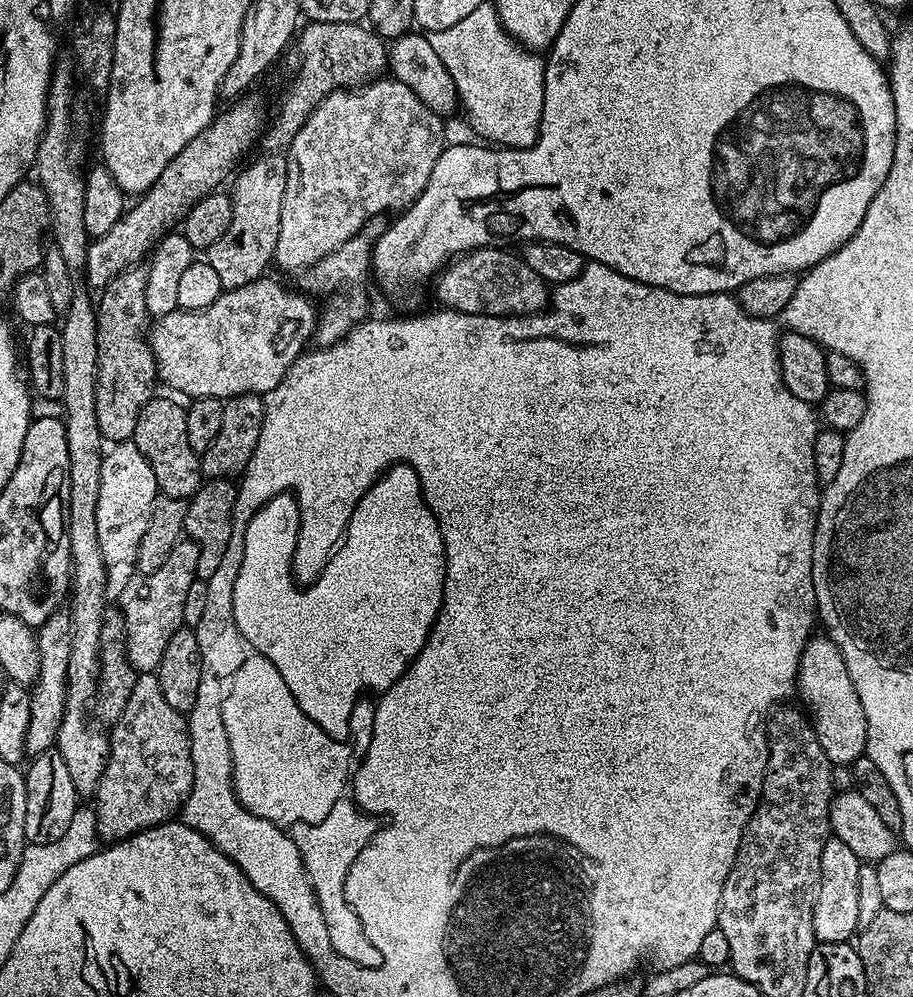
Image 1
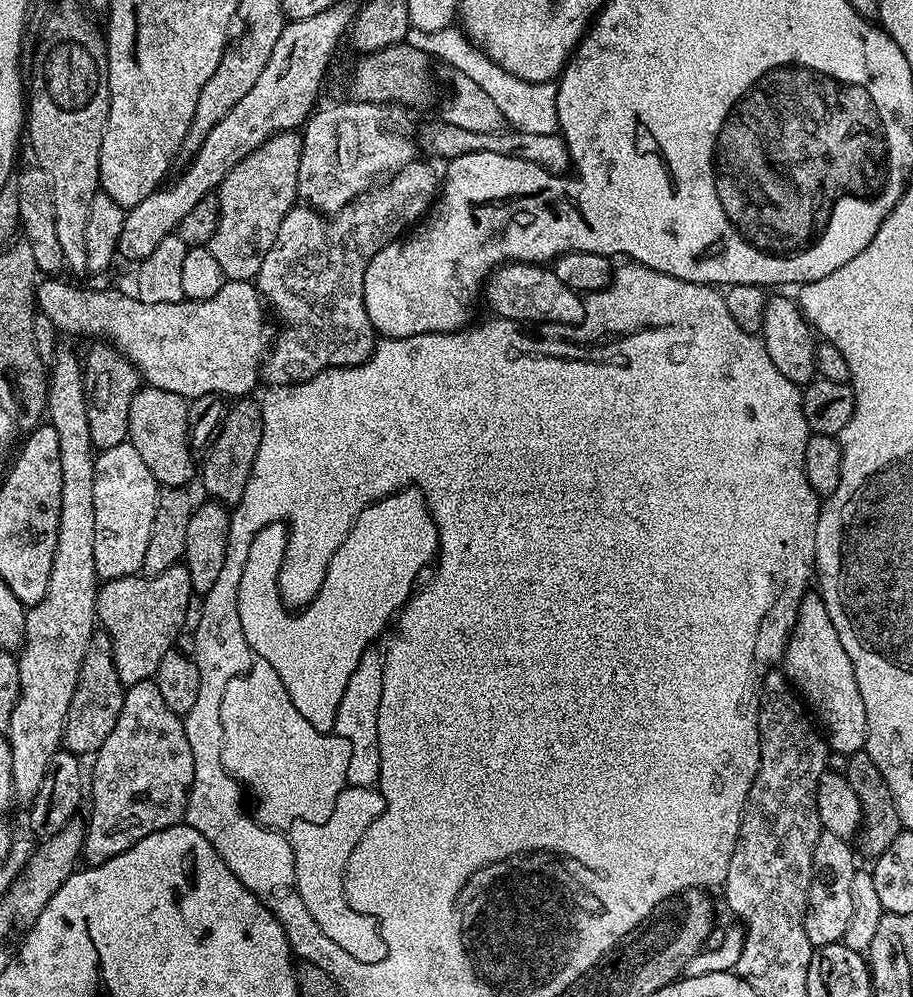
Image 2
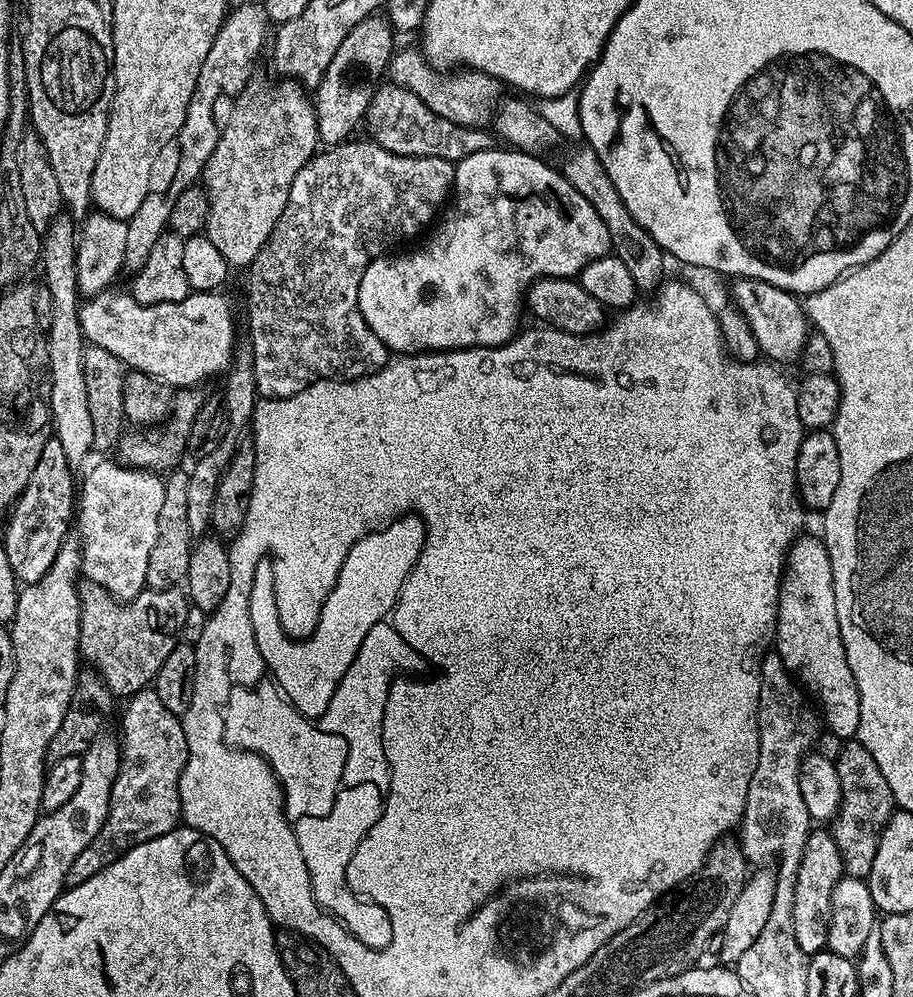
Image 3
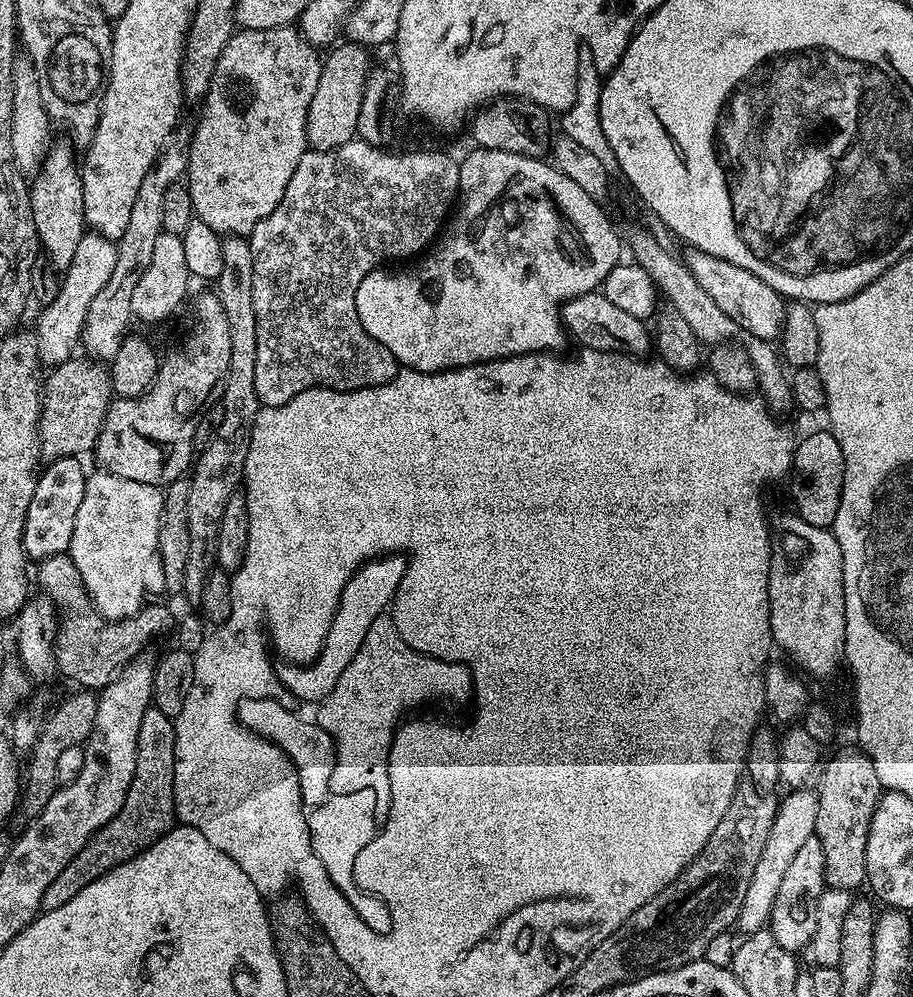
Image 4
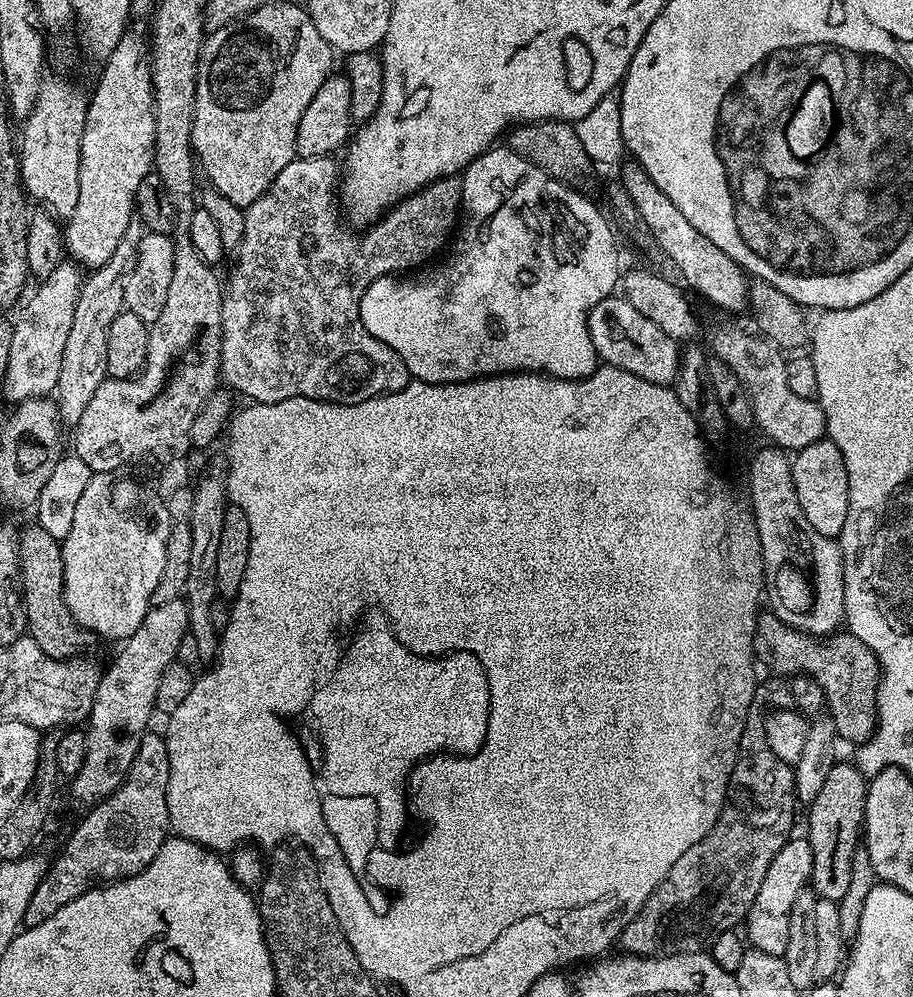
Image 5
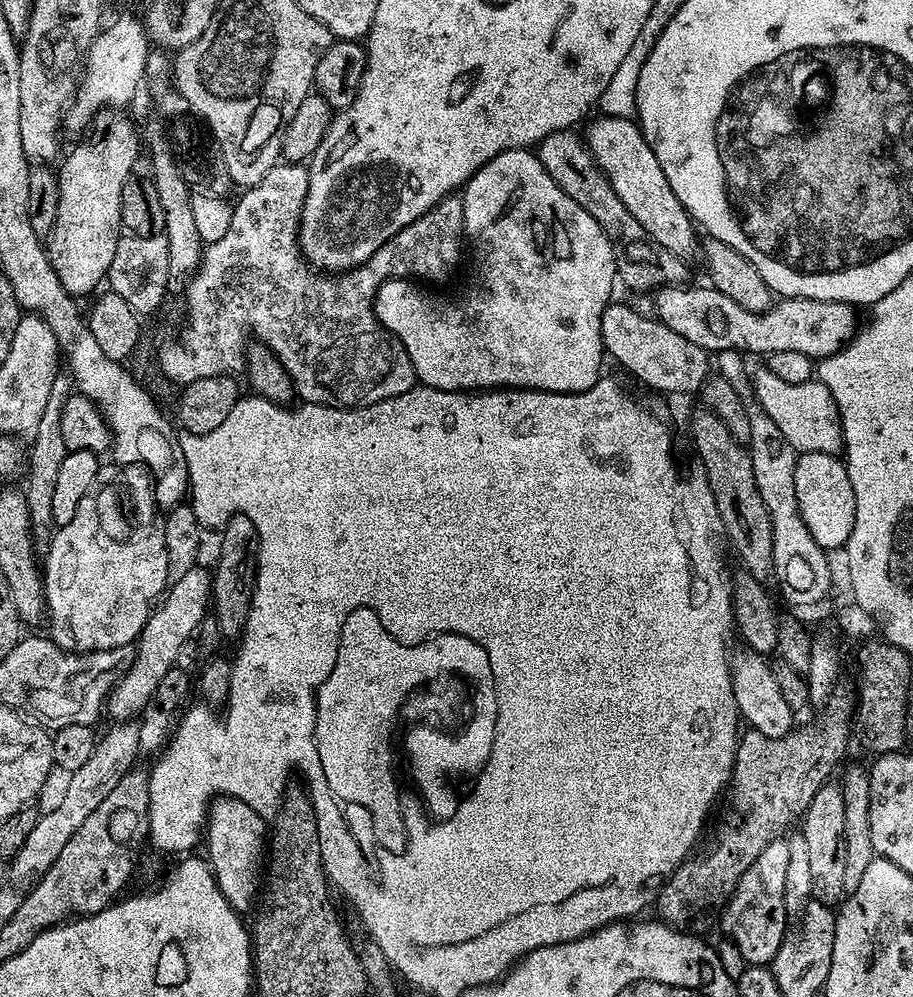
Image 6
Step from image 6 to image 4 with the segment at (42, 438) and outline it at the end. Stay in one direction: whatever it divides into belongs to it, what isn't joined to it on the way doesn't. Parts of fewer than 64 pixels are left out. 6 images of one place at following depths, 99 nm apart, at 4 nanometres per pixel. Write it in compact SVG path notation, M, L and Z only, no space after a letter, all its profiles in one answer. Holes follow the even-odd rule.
M187 135L179 136L169 139L146 178L142 178L142 186L138 186L138 198L134 198L134 210L130 210L130 222L116 244L118 262L114 262L114 274L110 274L106 286L102 286L98 294L94 294L94 302L90 302L90 310L86 310L82 348L88 351L85 353L93 360L112 361L129 331L128 323L133 323L130 302L134 295L134 286L138 286L142 274L146 274L146 266L150 266L150 258L154 255L154 241L164 231L162 198L166 198L166 190L170 190L170 186L177 183L188 170L190 140Z

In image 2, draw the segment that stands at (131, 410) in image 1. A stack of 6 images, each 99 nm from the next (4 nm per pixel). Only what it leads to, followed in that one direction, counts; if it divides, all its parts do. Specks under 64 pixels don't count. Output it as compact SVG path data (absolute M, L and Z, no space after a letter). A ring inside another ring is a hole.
M96 342L88 352L88 360L83 361L84 391L94 401L94 444L103 450L110 446L118 446L128 440L130 426L130 402L134 402L134 394L142 387L140 371L120 355L108 342Z

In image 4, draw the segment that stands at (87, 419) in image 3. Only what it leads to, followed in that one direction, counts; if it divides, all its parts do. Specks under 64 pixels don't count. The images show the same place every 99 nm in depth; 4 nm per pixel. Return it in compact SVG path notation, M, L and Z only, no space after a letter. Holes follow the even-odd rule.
M53 143L49 147L39 172L36 173L30 184L32 193L30 206L34 214L34 230L40 239L40 246L47 263L53 264L57 270L66 269L70 266L70 262L74 262L74 254L78 251L78 242L82 242L86 231L84 223L84 177L81 165L78 163L78 152L71 143L63 143Z

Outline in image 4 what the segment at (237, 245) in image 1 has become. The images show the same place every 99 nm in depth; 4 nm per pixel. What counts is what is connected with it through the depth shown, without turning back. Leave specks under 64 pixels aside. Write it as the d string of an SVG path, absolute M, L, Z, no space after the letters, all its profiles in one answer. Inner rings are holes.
M289 26L271 28L270 30L245 28L233 31L232 37L228 39L220 57L216 60L216 69L212 75L212 81L202 99L204 113L201 114L200 122L196 126L196 134L192 134L190 138L186 187L192 199L192 211L195 219L206 222L206 226L210 226L210 230L219 232L221 237L247 237L251 234L254 226L258 222L262 222L262 218L266 218L266 214L270 214L270 210L274 210L274 206L278 206L278 202L282 200L282 194L290 182L290 174L294 174L298 162L304 153L309 151L308 139L306 138L306 114L310 101L314 98L314 90L318 90L318 78L320 77L320 65L322 63L321 53L316 52L319 52L317 45L307 40L300 33L299 27Z

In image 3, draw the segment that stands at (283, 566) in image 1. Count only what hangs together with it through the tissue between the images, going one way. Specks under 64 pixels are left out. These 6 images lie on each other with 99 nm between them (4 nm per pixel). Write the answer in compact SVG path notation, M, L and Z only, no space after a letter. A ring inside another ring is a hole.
M415 514L399 516L391 524L385 524L374 532L367 532L361 540L350 546L346 560L338 573L337 582L322 606L318 626L314 626L310 636L304 639L292 639L284 632L273 596L273 563L269 559L258 562L258 570L254 570L254 582L250 586L248 599L250 626L254 626L254 642L258 642L258 654L262 654L265 669L270 673L277 689L301 716L319 718L329 706L338 684L342 682L342 676L350 667L350 662L354 662L362 642L366 642L366 634L370 634L376 623L392 612L406 578L412 573L412 567L418 562L423 549L424 524Z

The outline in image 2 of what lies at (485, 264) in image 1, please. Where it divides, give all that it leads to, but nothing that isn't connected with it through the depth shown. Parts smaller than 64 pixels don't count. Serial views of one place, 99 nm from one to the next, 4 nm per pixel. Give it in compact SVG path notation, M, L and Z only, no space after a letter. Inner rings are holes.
M519 262L499 265L485 283L482 296L485 301L488 299L489 306L496 311L493 313L501 320L565 326L575 326L584 321L584 301L581 293L566 286L548 266Z

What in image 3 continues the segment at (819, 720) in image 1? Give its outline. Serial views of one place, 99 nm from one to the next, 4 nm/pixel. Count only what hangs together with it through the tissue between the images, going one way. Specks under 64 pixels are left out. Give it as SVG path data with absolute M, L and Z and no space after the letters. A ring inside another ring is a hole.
M801 535L786 553L784 577L780 579L774 650L818 705L823 727L843 738L855 737L862 706L850 662L846 662L842 630L838 630L830 554L826 554L826 546L819 535Z

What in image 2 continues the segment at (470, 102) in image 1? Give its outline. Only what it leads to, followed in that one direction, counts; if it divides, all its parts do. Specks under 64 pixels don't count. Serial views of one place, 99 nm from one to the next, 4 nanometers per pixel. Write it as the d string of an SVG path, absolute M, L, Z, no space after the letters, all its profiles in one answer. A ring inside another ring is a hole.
M453 26L434 30L433 32L416 32L414 43L422 51L445 60L449 69L466 74L483 92L498 106L503 123L517 132L526 134L550 134L560 127L558 122L558 106L556 105L556 84L535 84L526 82L498 66L492 59L476 47L459 27Z

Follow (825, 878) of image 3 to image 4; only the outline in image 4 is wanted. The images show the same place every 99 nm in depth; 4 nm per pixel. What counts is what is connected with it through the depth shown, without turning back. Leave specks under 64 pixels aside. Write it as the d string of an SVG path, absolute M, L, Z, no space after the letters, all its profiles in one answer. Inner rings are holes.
M815 835L806 840L806 844L790 863L790 868L782 880L782 886L774 900L770 931L778 944L788 952L800 954L812 943L816 930L818 914L818 898L822 898L825 890L824 871L826 870L826 854L822 852L822 842Z

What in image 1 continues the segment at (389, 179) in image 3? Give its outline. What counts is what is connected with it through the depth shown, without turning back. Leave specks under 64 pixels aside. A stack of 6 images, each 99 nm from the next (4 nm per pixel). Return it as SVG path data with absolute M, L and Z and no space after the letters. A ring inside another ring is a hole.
M375 220L367 223L358 235L346 241L338 250L334 250L303 273L304 285L302 288L305 293L336 292L325 302L324 308L322 304L319 309L314 337L317 345L327 346L338 343L357 324L364 323L369 315L368 296L364 293L364 279L369 279L373 246L383 229L381 221Z

